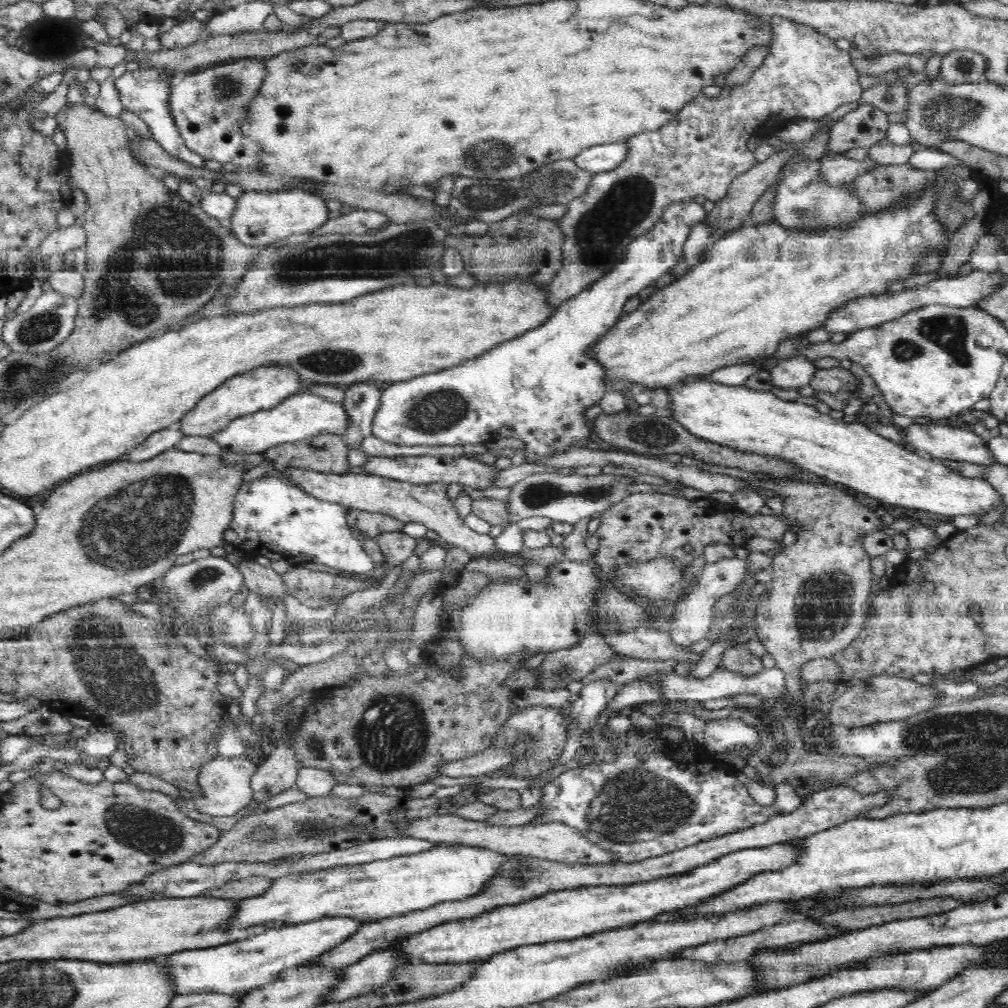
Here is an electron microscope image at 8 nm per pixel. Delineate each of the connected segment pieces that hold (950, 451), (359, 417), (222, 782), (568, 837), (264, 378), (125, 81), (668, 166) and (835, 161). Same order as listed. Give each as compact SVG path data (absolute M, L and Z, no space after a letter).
M912 424L908 427L900 427L902 430L901 437L908 446L916 450L921 455L930 456L936 460L954 460L960 462L971 462L972 465L983 465L989 468L996 464L996 457L990 451L989 446L986 446L986 440L975 434L969 429L962 429L961 427L950 427L949 425L924 425Z
M355 383L345 390L341 404L350 415L349 426L343 438L349 449L362 451L359 443L372 431L372 420L381 404L383 390L376 383Z
M246 754L234 758L220 758L216 756L206 762L200 769L197 782L198 793L194 792L191 800L191 808L199 813L213 817L232 816L253 802L253 790L251 780L257 770L257 763Z
M430 815L430 818L420 818L407 823L406 827L395 827L404 837L420 838L430 842L444 842L470 845L472 847L496 850L501 854L524 855L538 857L566 864L610 864L613 853L606 853L598 845L590 843L580 831L564 825L564 823L549 823L548 825L531 826L531 824L512 827L499 825L484 825L477 822L460 818L460 816Z
M259 367L244 375L229 379L224 385L218 386L218 389L212 390L213 392L203 397L196 407L184 415L184 418L180 419L177 424L181 434L185 436L210 437L220 430L225 430L232 420L249 416L260 410L271 410L286 398L294 397L302 390L304 388L300 386L298 374L295 374L290 367Z
M131 66L123 75L116 78L114 83L116 89L118 89L118 93L120 93L123 109L130 110L142 117L142 120L150 127L154 141L157 141L174 158L179 158L182 162L190 166L195 166L196 168L205 168L204 159L199 154L194 153L193 150L187 148L186 143L180 137L173 118L171 118L169 92L173 78L173 74L169 74L165 70L159 72L159 70L154 70L149 67L147 70L142 70L136 66Z
M773 16L771 21L771 45L769 46L769 52L765 56L762 64L753 72L752 76L742 84L731 89L721 88L719 96L714 98L707 97L705 95L698 95L693 101L686 103L675 115L674 118L670 118L665 125L662 125L658 130L650 132L642 132L635 136L628 137L627 142L627 156L614 170L608 172L600 172L591 176L590 184L587 186L586 192L581 194L578 198L574 198L568 203L567 212L562 216L562 233L565 234L565 242L562 244L562 268L554 276L552 282L548 286L547 293L545 294L545 302L549 304L549 308L556 311L562 302L566 302L569 298L576 296L576 294L582 293L588 289L594 282L605 277L618 264L618 261L622 260L622 257L627 252L627 246L633 241L646 234L647 230L650 230L657 222L659 218L662 218L662 213L673 202L683 201L686 199L692 199L694 196L705 196L706 200L712 202L719 201L723 196L726 196L730 183L741 174L744 174L747 170L750 170L752 166L759 162L755 157L754 151L748 149L748 139L751 134L755 132L756 128L771 125L772 122L777 119L790 119L790 118L805 118L805 119L818 119L828 114L832 114L836 108L840 108L842 104L850 104L850 102L858 101L862 88L858 77L860 73L852 65L852 56L848 51L838 49L835 44L835 40L818 32L814 27L806 26L805 24L788 20L781 16Z
M828 153L818 161L820 161L818 177L820 177L820 182L826 183L826 185L853 182L854 178L858 178L866 172L872 172L876 166L881 165L870 158L860 161L844 157L840 153Z

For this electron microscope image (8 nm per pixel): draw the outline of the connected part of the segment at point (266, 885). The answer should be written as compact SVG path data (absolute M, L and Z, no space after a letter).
M253 875L219 887L206 889L202 895L208 898L231 898L232 900L241 900L262 894L270 888L272 882L274 882L274 880L259 875Z

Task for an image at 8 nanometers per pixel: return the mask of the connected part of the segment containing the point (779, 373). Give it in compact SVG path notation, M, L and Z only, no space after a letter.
M806 358L782 361L770 371L774 387L798 390L807 386L817 372L815 362Z

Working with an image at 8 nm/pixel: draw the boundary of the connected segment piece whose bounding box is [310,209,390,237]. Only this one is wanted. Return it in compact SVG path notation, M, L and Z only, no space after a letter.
M356 209L349 214L327 221L310 233L314 237L326 234L366 234L380 230L382 224L386 223L390 223L390 220L384 213Z

